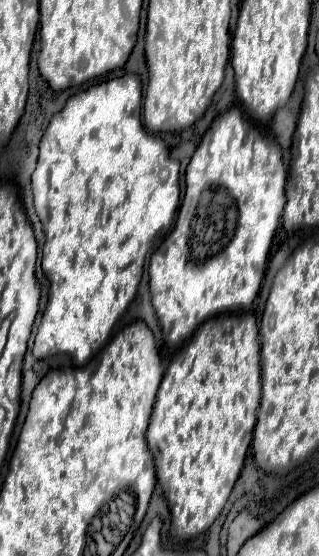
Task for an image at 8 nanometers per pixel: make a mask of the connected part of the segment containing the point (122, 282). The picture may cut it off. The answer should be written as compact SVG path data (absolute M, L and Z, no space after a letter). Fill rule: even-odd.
M125 74L121 78L113 78L113 80L107 80L103 84L91 86L85 92L77 92L75 96L71 96L67 100L65 108L51 118L51 122L43 134L43 140L41 140L39 162L37 162L37 168L33 172L33 180L31 180L33 182L34 207L45 233L41 268L47 274L49 284L51 284L49 304L45 308L45 314L41 318L41 326L39 326L37 336L35 336L35 346L33 346L35 358L49 358L55 354L71 354L77 358L77 364L85 364L95 352L99 352L105 346L113 324L117 322L117 318L129 306L129 302L133 300L133 296L137 292L137 286L139 286L139 280L143 274L143 262L145 262L145 256L147 256L147 250L149 250L153 238L157 236L157 232L161 228L169 228L173 222L173 216L179 207L179 171L180 164L170 157L165 142L155 134L149 134L141 124L141 80L137 74Z

